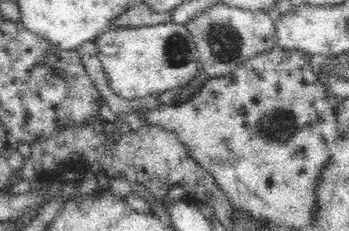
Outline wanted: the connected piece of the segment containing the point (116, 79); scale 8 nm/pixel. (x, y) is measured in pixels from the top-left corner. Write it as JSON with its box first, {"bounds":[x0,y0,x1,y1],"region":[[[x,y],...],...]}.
{"bounds":[96,23,199,100],"region":[[[163,23],[148,27],[111,27],[96,41],[98,60],[102,63],[112,92],[124,100],[174,93],[198,74],[199,55],[194,36],[184,25]]]}

